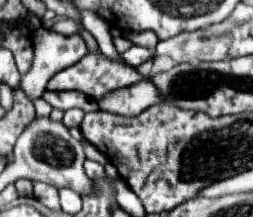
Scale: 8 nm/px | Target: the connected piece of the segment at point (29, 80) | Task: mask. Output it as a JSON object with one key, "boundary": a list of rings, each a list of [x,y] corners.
{"boundary":[[[40,27],[32,37],[34,43],[34,61],[28,69],[28,75],[22,75],[22,89],[30,99],[36,99],[44,93],[48,79],[58,71],[80,61],[88,49],[80,35],[60,35]]]}

